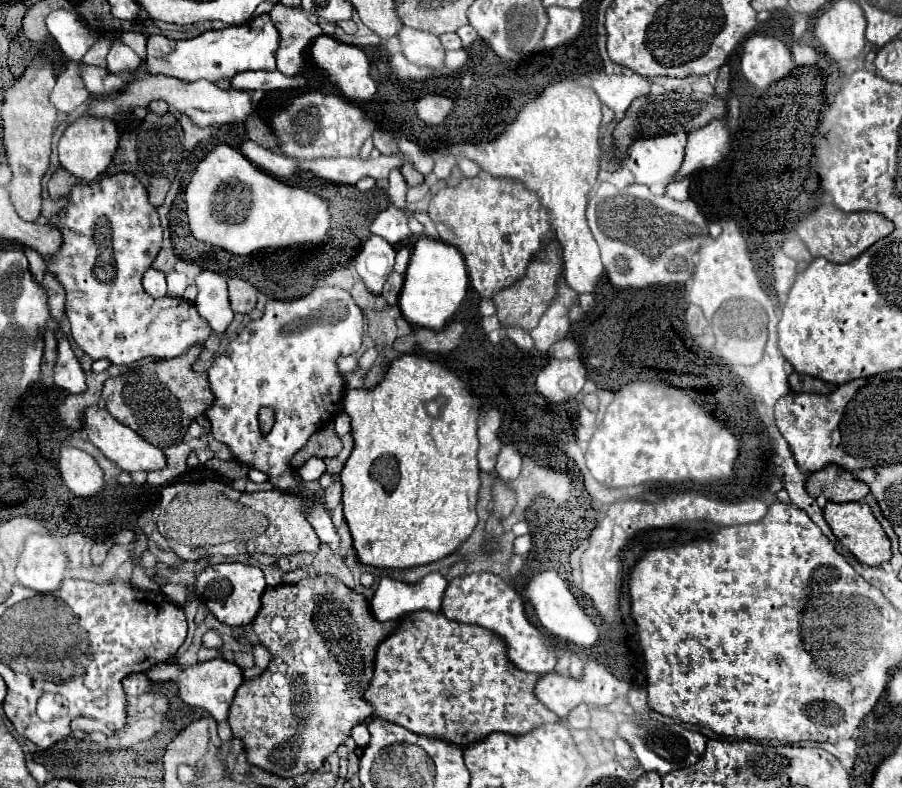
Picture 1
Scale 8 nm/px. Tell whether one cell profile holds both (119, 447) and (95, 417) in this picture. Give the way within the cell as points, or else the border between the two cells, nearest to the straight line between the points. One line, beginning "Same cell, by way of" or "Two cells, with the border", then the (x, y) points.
Same cell, by way of (109, 434)

